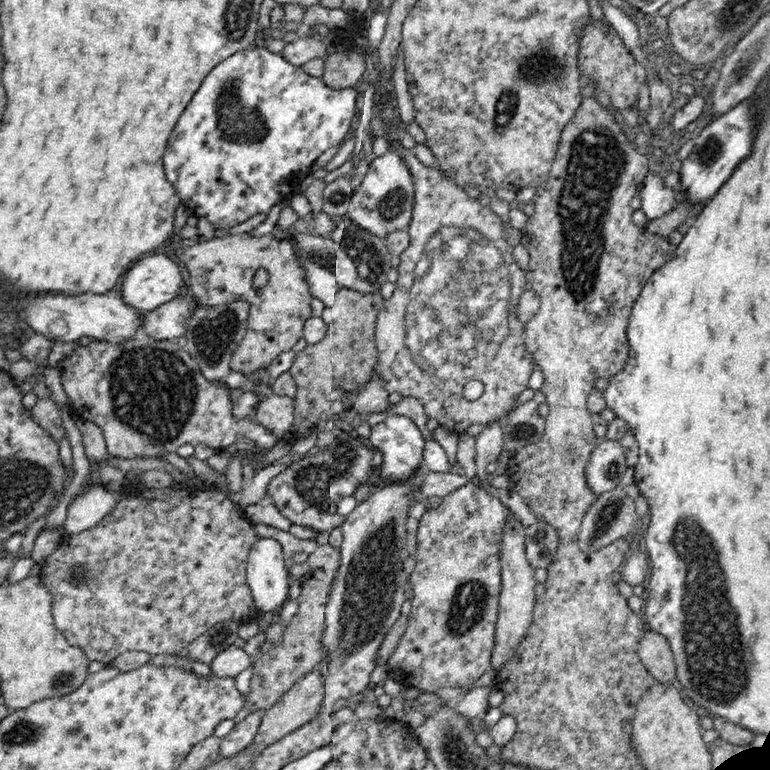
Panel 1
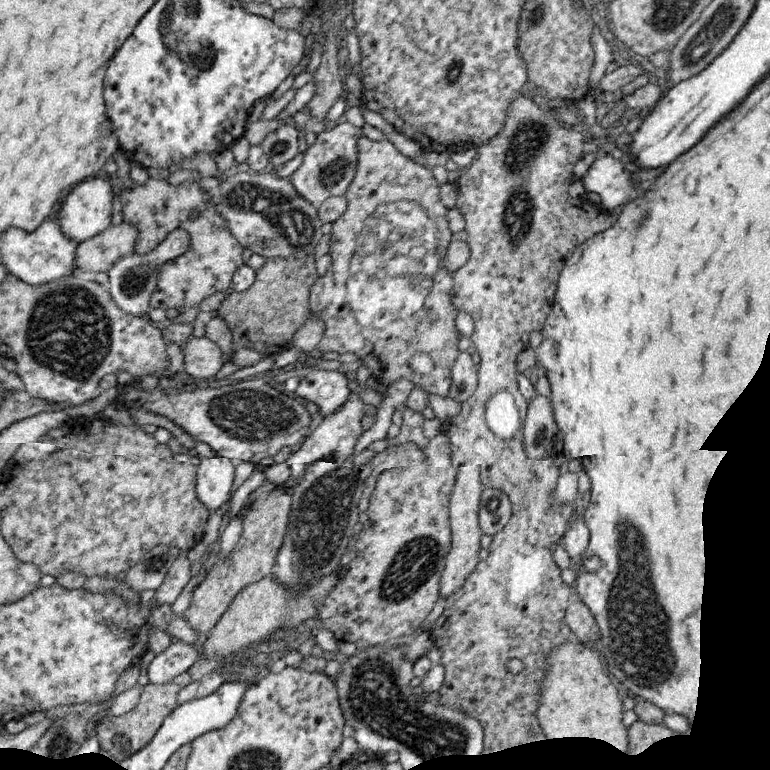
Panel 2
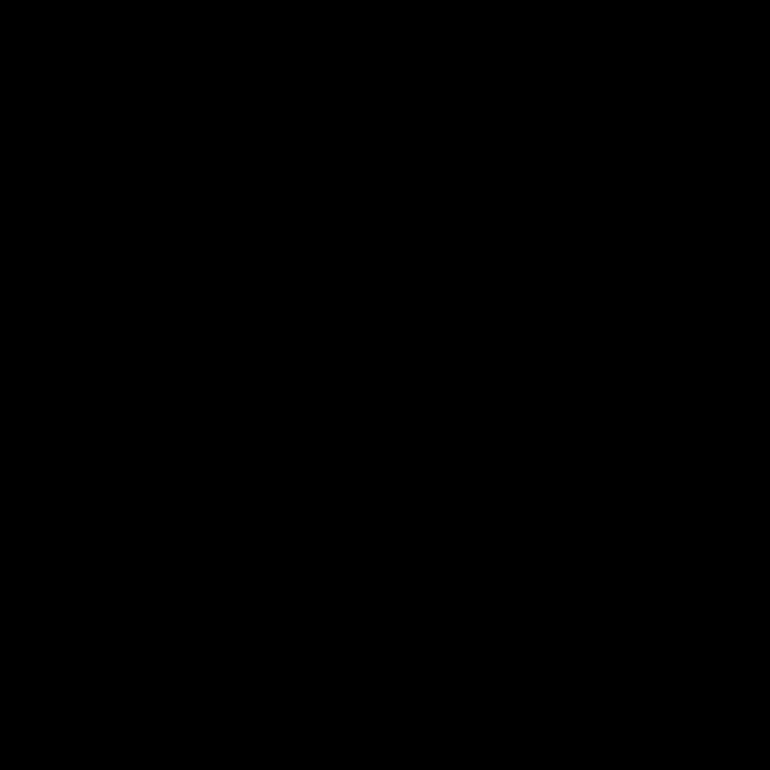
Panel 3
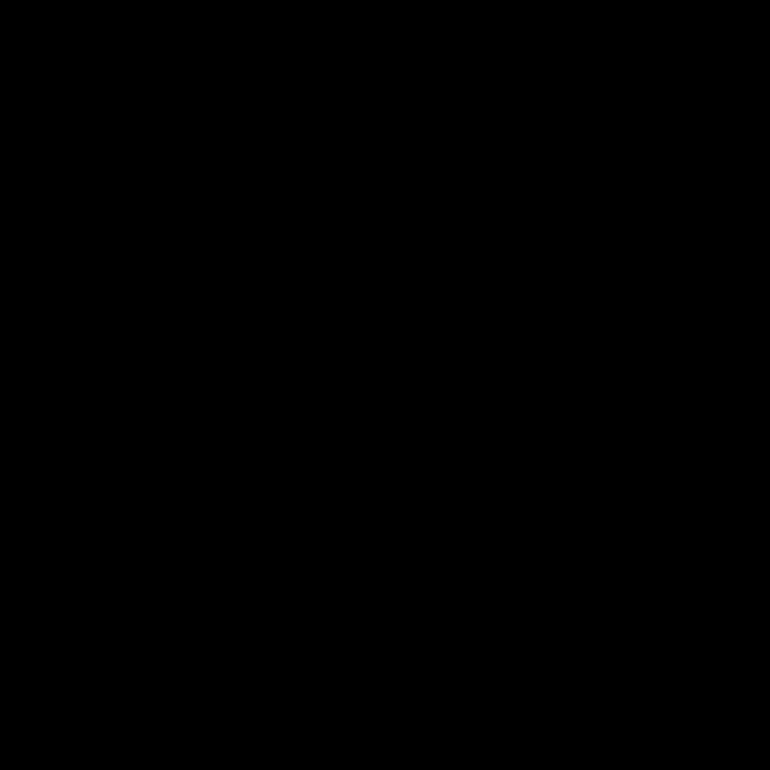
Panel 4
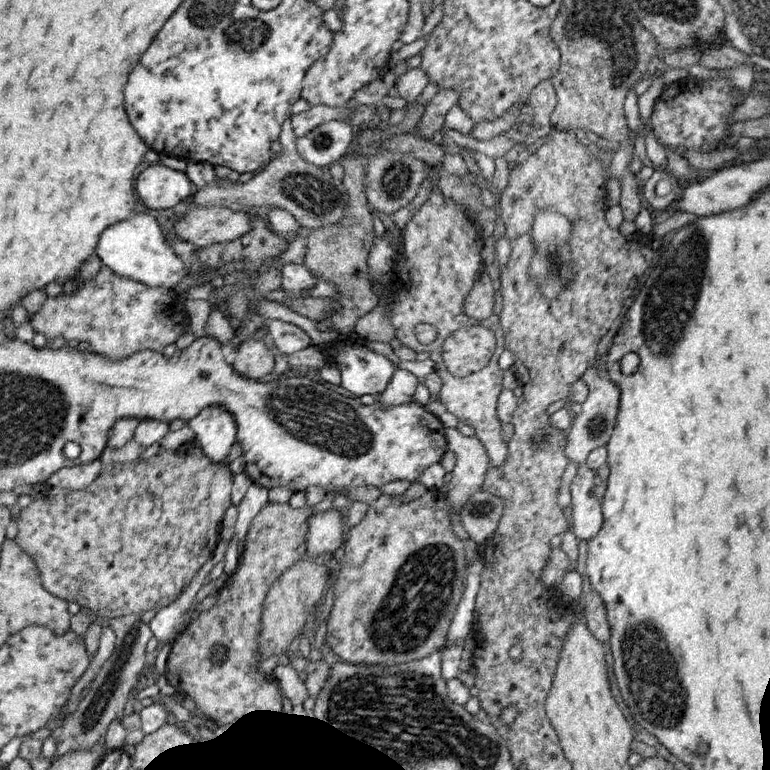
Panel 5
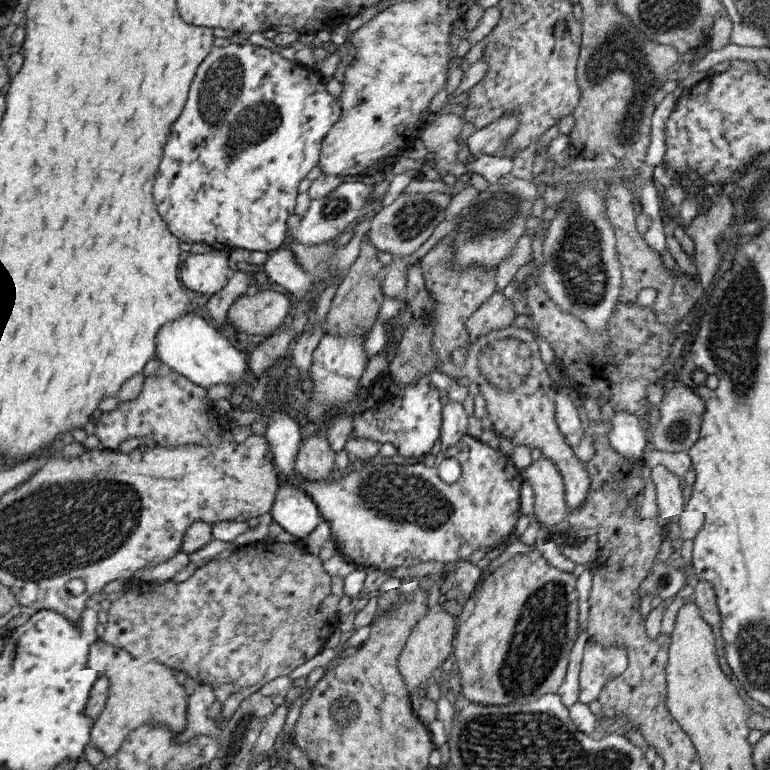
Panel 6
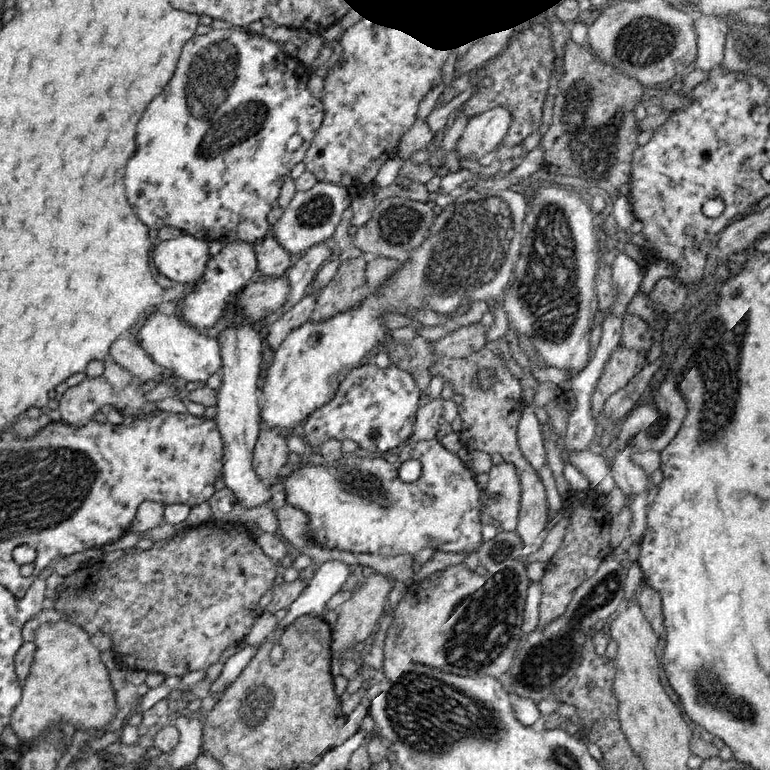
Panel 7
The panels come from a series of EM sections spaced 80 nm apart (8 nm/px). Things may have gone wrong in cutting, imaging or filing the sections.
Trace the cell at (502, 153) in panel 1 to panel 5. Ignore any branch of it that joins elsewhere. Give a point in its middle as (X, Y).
(491, 43)

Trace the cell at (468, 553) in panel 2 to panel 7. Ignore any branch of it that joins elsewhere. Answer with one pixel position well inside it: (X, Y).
(502, 487)

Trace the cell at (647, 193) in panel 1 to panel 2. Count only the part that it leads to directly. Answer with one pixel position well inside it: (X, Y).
(599, 180)

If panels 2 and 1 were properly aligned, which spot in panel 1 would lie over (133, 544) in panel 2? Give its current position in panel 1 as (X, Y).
(186, 628)

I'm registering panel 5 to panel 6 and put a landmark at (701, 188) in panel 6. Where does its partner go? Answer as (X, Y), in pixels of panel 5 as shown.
(663, 178)

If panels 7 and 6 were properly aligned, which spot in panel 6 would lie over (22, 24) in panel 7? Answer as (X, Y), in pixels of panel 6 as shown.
(38, 60)

